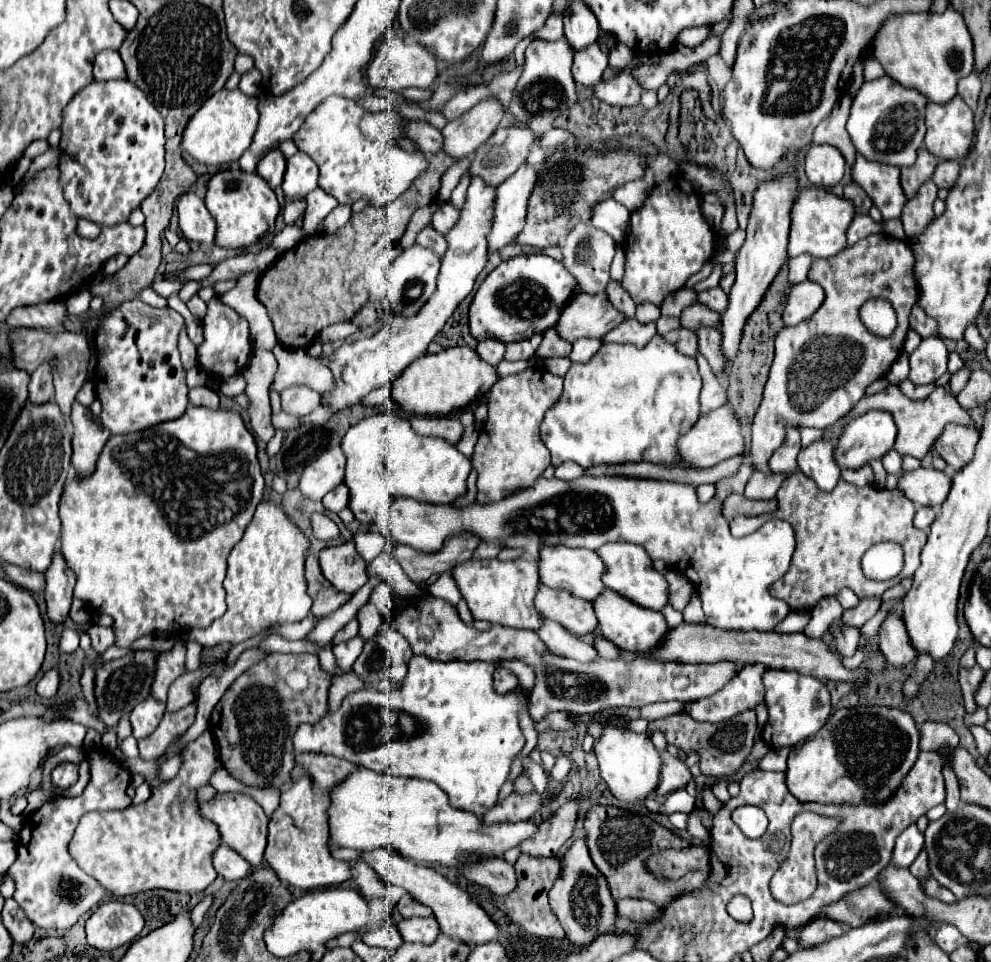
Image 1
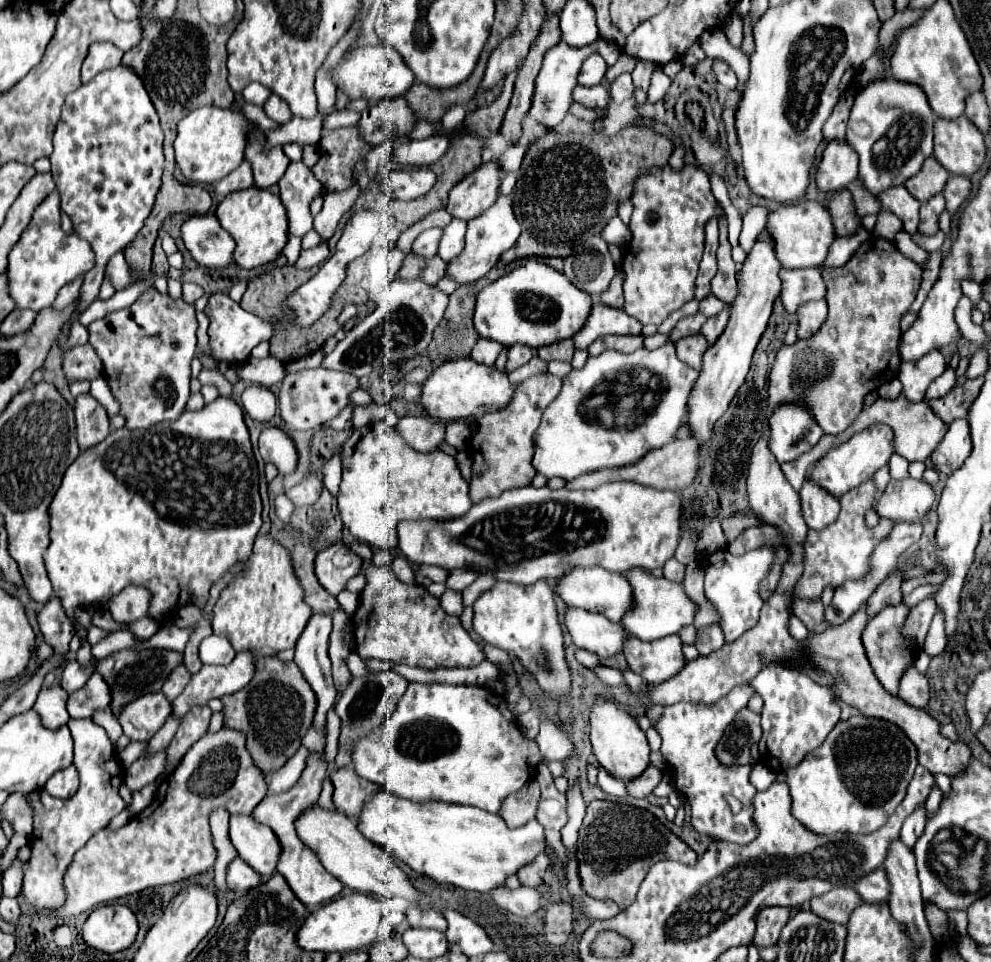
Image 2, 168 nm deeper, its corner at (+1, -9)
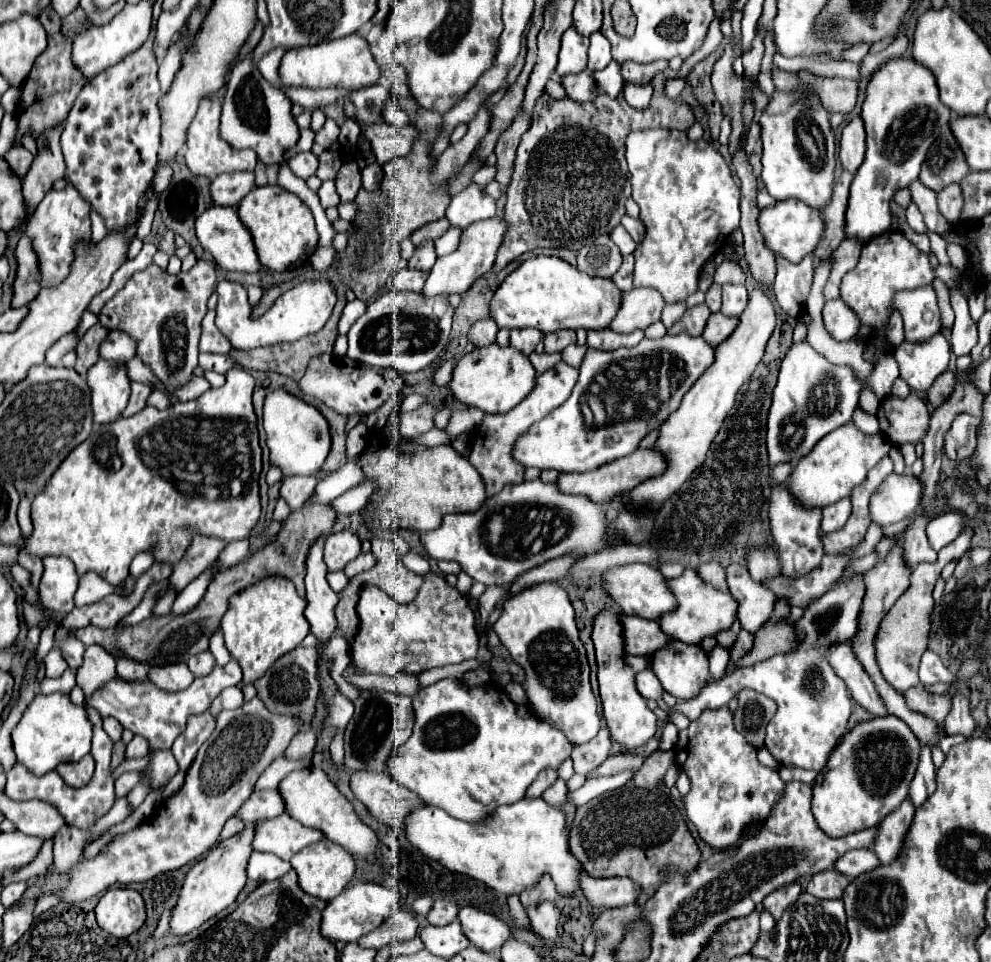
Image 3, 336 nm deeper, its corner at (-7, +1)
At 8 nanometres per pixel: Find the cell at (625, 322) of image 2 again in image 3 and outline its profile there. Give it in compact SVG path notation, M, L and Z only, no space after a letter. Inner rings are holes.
M634 288L622 294L622 306L610 324L614 332L644 330L660 320L666 302L654 288Z

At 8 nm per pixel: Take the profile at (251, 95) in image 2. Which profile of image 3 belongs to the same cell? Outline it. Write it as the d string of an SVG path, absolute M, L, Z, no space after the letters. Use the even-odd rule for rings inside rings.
M274 48L266 56L262 56L262 60L258 60L258 70L274 86L280 84L278 82L278 64L280 64L282 56L284 56L284 48Z

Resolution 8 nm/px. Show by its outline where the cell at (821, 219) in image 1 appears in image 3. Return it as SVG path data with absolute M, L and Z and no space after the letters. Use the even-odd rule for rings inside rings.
M794 198L776 202L772 208L760 210L758 224L760 224L760 232L764 236L766 248L770 248L774 252L774 256L782 256L790 262L798 262L806 254L812 254L824 232L822 214L818 210L810 208L808 204L804 204L802 200L794 200Z

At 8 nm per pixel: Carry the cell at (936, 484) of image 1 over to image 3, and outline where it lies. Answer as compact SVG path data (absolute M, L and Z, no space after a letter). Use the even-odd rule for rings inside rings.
M890 474L870 498L870 518L880 526L888 526L910 518L920 506L922 484L912 474Z

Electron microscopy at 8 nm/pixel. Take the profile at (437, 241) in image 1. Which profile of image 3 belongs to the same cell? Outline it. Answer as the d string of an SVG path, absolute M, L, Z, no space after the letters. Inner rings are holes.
M402 268L396 272L394 276L394 290L416 290L420 292L424 282L426 282L426 274L428 272L418 272L418 270L408 270L408 268Z

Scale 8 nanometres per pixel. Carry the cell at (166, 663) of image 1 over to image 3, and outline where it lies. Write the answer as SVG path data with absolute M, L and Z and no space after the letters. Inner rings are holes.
M200 652L200 654L188 658L188 666L190 666L190 670L192 670L192 674L196 678L198 676L206 676L214 668L214 656L210 652Z

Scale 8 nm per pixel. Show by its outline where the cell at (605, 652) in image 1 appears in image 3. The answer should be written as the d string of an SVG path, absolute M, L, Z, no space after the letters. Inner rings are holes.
M724 706L720 710L706 710L698 720L690 722L688 730L678 734L676 764L690 776L690 792L682 796L686 816L698 838L714 852L736 848L748 826L762 824L770 816L770 808L778 804L786 782L764 768L756 758L756 748L746 744L744 736L736 732L732 714Z

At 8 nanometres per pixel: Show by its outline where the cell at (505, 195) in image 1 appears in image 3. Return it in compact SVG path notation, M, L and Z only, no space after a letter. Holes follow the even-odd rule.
M502 218L482 220L480 224L472 224L470 228L462 230L458 250L454 250L454 252L436 260L436 264L430 270L430 274L426 278L426 284L424 284L420 294L426 296L426 298L438 296L438 294L444 294L444 296L460 294L462 296L470 288L470 284L474 284L474 280L478 280L482 274L492 270L496 252L502 244L502 238L504 238L504 232L506 232L506 224L504 224Z

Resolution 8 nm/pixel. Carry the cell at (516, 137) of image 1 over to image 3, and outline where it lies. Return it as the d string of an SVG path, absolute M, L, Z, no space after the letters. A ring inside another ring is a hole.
M470 184L464 192L456 194L446 208L446 218L450 226L468 228L474 222L488 220L496 214L496 202L484 194L482 186Z

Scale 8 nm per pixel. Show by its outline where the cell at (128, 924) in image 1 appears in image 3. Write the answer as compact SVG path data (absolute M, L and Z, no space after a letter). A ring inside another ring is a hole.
M132 888L108 890L96 906L96 920L116 938L130 936L146 920L146 908L140 892Z

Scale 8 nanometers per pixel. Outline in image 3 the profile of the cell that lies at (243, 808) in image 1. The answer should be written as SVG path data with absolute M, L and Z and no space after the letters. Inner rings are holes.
M288 814L276 816L272 820L256 822L256 838L254 850L276 854L282 860L290 860L302 848L316 844L324 834L316 828L308 828Z

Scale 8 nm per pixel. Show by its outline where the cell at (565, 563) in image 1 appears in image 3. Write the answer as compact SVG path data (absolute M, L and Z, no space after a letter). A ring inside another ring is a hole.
M628 564L610 568L608 572L604 572L604 586L610 598L622 608L626 616L642 616L648 620L658 620L666 612L674 612L678 604L666 584L666 578L658 572L658 568L648 564Z

